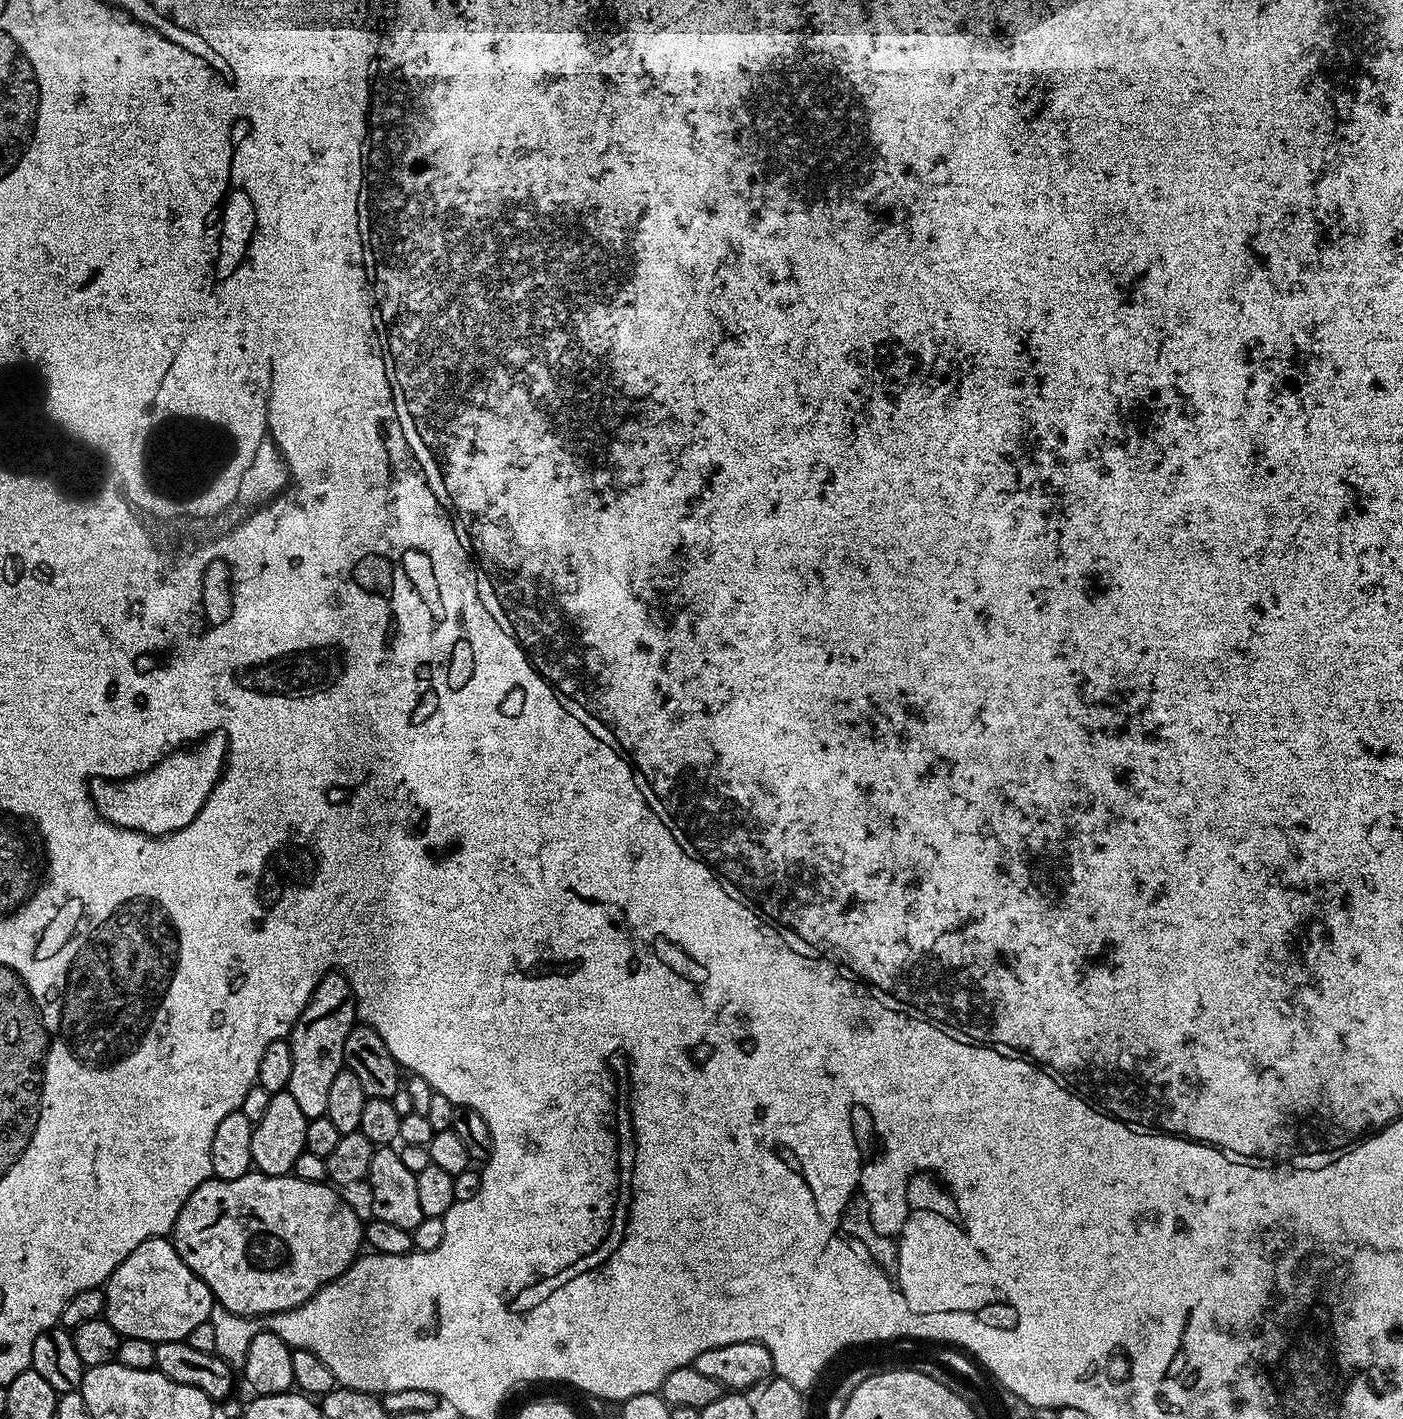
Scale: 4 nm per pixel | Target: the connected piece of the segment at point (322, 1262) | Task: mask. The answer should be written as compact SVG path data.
M253 1170L242 1178L235 1178L234 1181L213 1178L206 1181L202 1186L198 1186L198 1190L194 1190L194 1194L190 1194L190 1198L184 1203L178 1214L175 1226L170 1229L170 1239L178 1250L182 1262L186 1262L186 1266L190 1266L190 1270L194 1270L194 1274L198 1274L198 1278L202 1278L202 1282L206 1282L206 1286L212 1292L215 1303L219 1307L236 1316L249 1318L257 1318L256 1316L267 1318L274 1315L275 1312L288 1312L292 1308L302 1306L323 1284L329 1284L331 1280L338 1279L347 1268L356 1263L361 1255L360 1246L362 1247L364 1240L365 1225L362 1221L360 1222L359 1214L335 1191L339 1192L331 1183L306 1182L299 1180L295 1174L267 1176L265 1172Z

